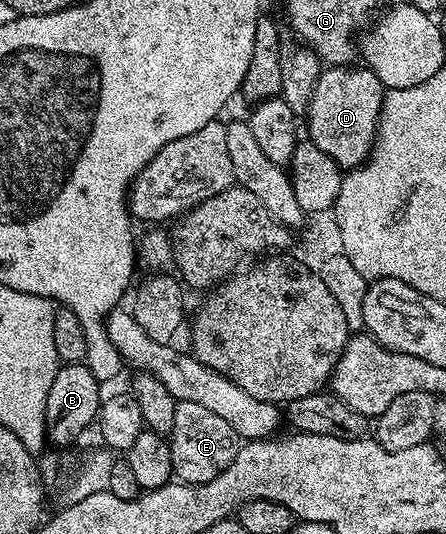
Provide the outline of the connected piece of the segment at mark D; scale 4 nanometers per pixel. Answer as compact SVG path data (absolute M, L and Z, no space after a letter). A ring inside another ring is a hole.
M324 67L313 90L313 102L309 102L305 113L306 135L344 170L358 168L370 156L371 145L379 131L379 115L385 91L371 68L355 67Z

